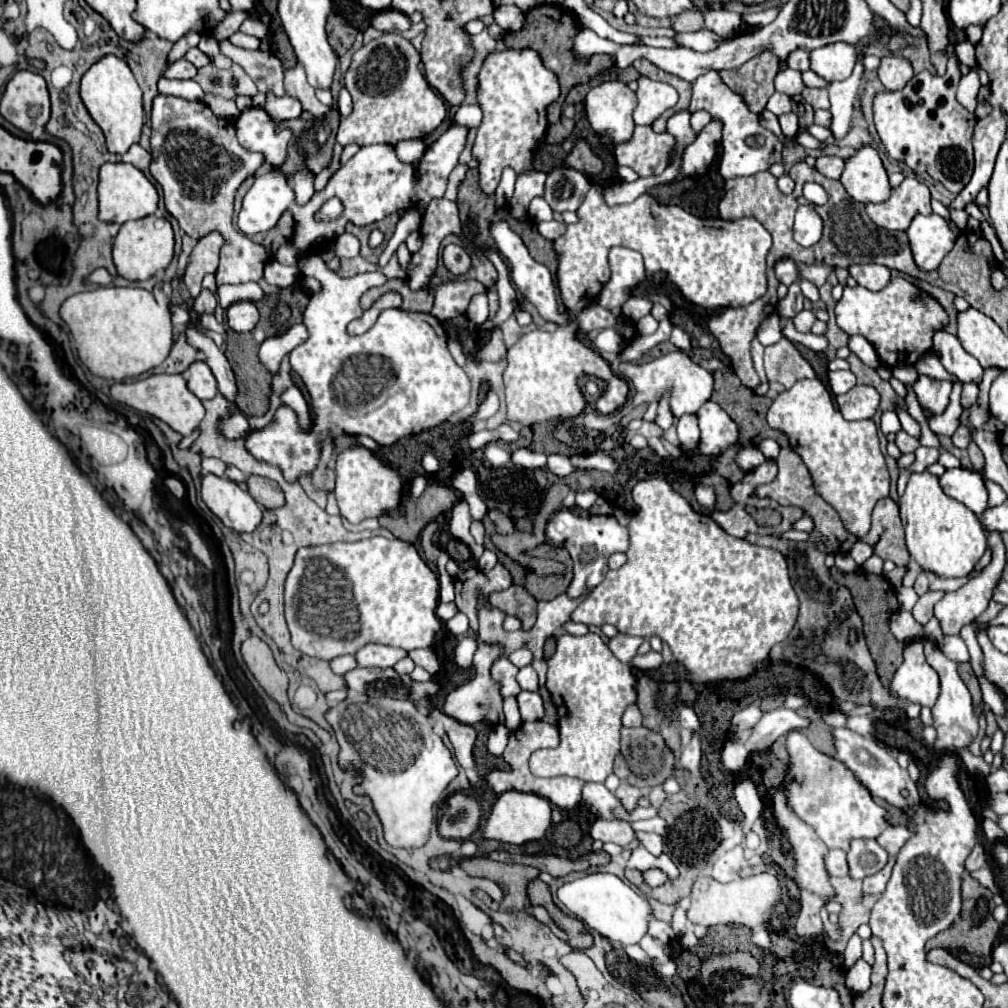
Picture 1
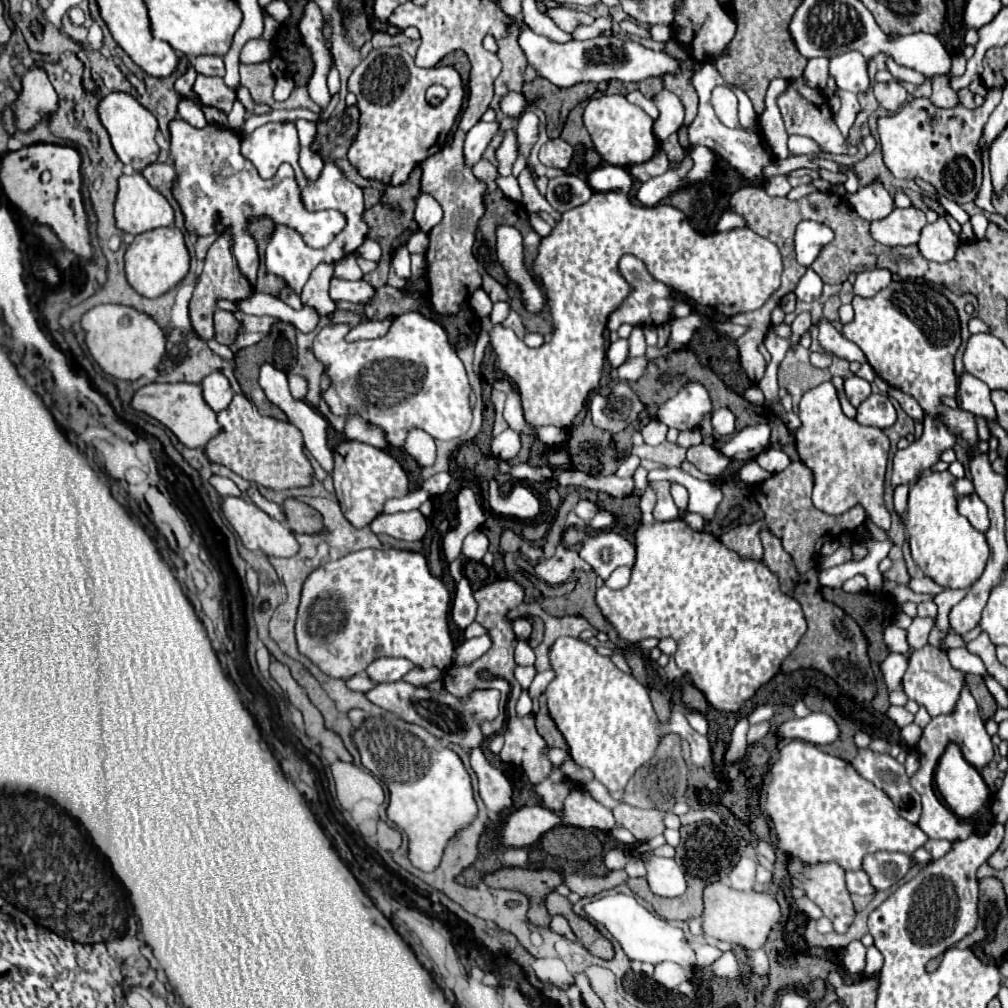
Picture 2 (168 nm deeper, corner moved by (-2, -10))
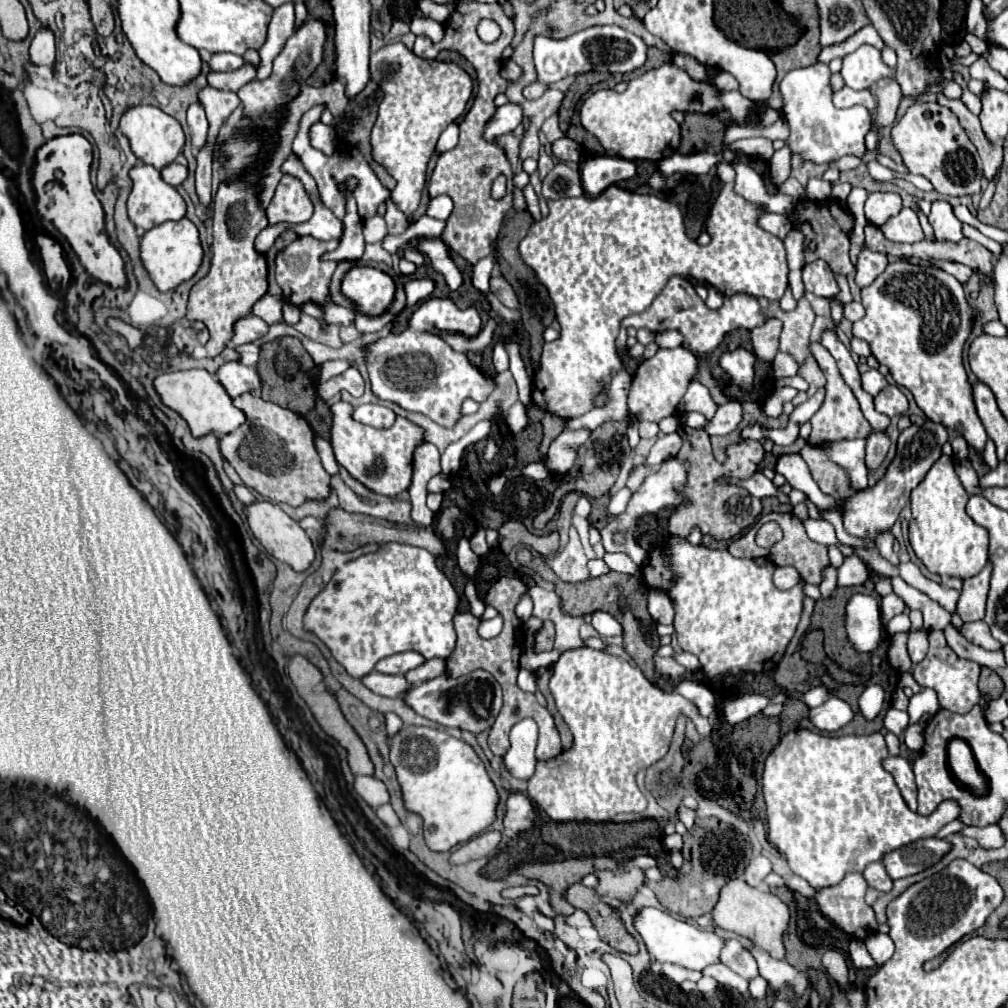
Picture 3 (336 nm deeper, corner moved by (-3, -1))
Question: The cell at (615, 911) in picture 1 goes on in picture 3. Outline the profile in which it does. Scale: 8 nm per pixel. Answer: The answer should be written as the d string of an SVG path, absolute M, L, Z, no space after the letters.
M642 907L640 911L634 913L632 923L634 923L634 929L640 933L640 937L644 939L644 945L650 957L656 961L666 961L666 963L674 963L680 967L696 969L696 971L702 971L706 965L718 961L722 939L716 933L698 929L696 925L688 921L672 917L668 911L660 911L654 907Z

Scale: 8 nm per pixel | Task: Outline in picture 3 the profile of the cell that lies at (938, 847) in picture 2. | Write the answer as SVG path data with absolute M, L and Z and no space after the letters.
M988 825L988 827L966 827L962 831L958 831L958 835L964 837L974 837L980 841L982 847L1000 847L1004 843L1002 831L998 825Z

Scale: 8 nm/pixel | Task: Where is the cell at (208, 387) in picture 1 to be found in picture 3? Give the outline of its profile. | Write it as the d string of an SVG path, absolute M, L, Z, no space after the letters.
M236 361L224 363L218 369L216 379L228 391L230 397L238 397L238 395L242 395L246 391L260 389L260 379L258 379L256 367L246 367L246 365L240 365Z

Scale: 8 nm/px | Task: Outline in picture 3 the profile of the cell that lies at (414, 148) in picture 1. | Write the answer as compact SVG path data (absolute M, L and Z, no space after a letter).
M440 195L440 197L430 199L428 209L426 209L426 215L428 217L434 217L434 219L446 221L448 215L450 215L450 211L452 211L452 199L446 197L446 195Z

